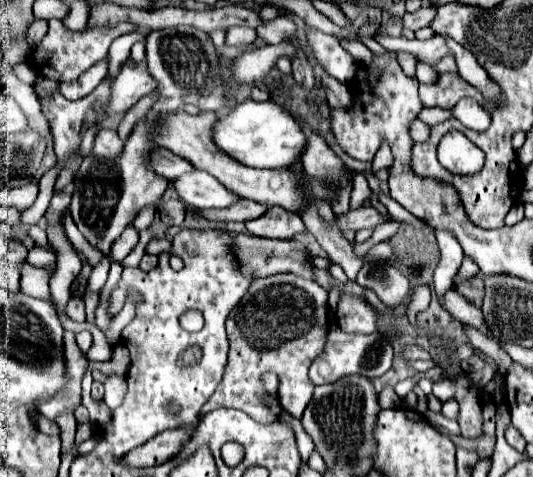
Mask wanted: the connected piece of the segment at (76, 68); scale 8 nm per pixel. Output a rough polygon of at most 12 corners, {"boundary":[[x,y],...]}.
{"boundary":[[49,22],[31,52],[37,74],[73,82],[107,56],[109,44],[135,32],[121,22],[69,32]]}

